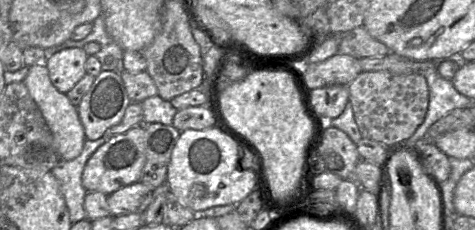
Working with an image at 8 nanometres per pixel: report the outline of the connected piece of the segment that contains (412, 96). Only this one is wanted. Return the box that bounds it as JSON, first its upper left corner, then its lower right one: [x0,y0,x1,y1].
[348,72,429,149]

